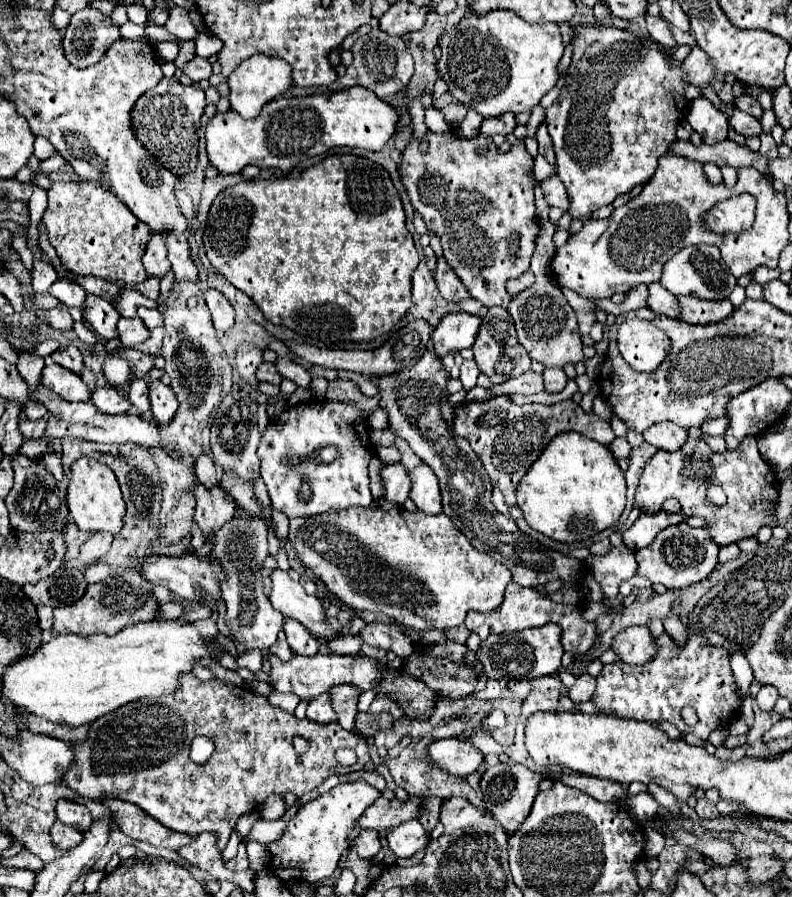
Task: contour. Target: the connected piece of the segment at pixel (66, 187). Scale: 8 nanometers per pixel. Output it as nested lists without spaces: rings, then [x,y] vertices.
[[[53,182],[53,186],[47,190],[47,198],[49,206],[43,214],[43,222],[47,226],[51,246],[57,250],[57,256],[67,270],[81,276],[103,278],[113,284],[141,284],[149,278],[141,262],[145,246],[151,238],[149,226],[135,218],[135,214],[111,190],[99,188],[91,182]]]

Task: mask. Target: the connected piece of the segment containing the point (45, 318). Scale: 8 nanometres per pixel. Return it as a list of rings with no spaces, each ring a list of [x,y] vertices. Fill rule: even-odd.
[[[59,304],[51,310],[39,310],[37,316],[41,322],[47,322],[49,326],[53,326],[57,330],[71,330],[73,328],[73,318],[71,318],[69,308],[65,304]]]

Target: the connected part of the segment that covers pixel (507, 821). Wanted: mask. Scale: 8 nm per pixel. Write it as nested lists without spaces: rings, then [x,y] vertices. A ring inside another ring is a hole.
[[[495,764],[491,768],[487,768],[487,772],[481,778],[481,792],[483,792],[483,802],[485,808],[495,816],[495,820],[503,826],[503,830],[507,834],[513,834],[521,822],[527,818],[527,814],[531,812],[533,800],[537,796],[537,786],[543,780],[543,774],[531,772],[525,766],[519,764]]]

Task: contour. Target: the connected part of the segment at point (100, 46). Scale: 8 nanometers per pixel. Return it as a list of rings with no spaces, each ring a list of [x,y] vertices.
[[[91,6],[75,12],[65,28],[65,58],[77,68],[89,68],[99,62],[105,50],[119,40],[119,26]]]

